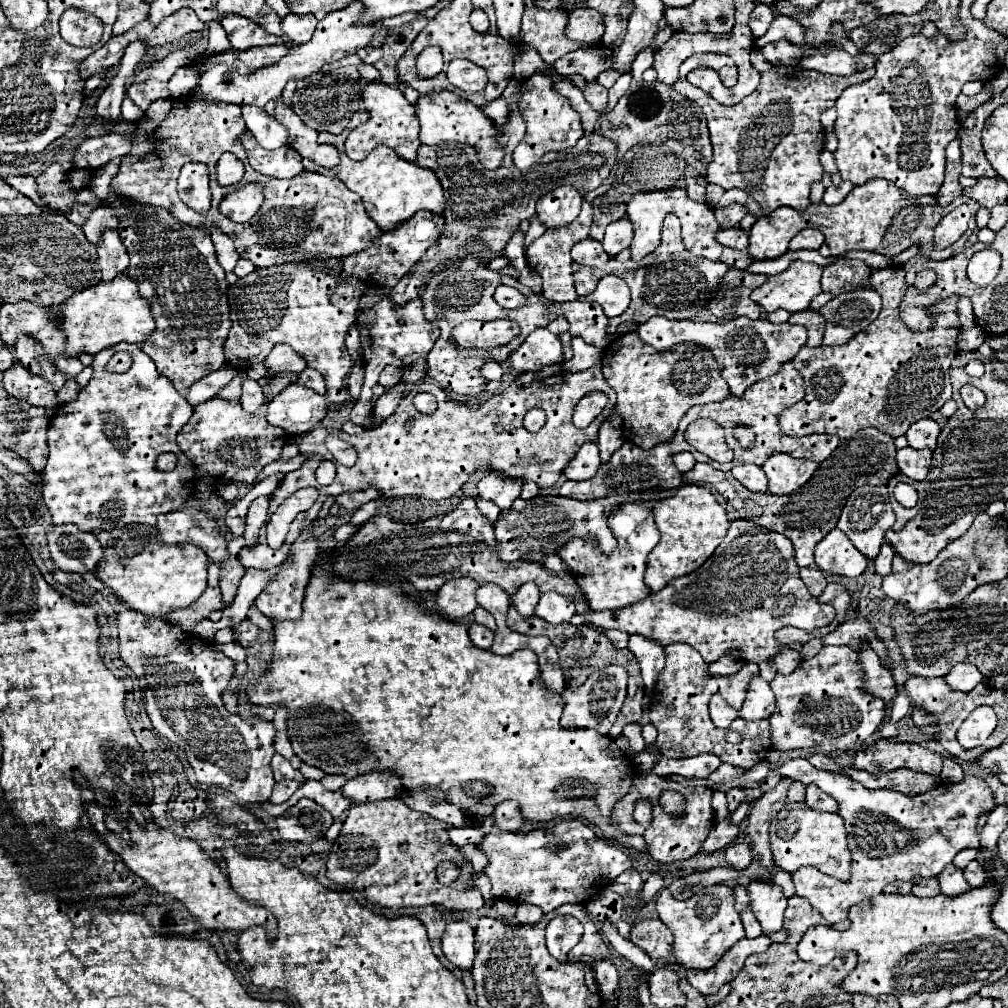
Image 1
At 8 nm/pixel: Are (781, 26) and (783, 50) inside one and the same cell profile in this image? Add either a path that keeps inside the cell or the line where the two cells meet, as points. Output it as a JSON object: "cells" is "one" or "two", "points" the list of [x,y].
{"cells":"two","points":[[760,50],[761,47],[765,47],[767,43],[774,43],[780,41],[781,39],[789,40],[791,43],[794,43],[795,45],[804,48]]}

